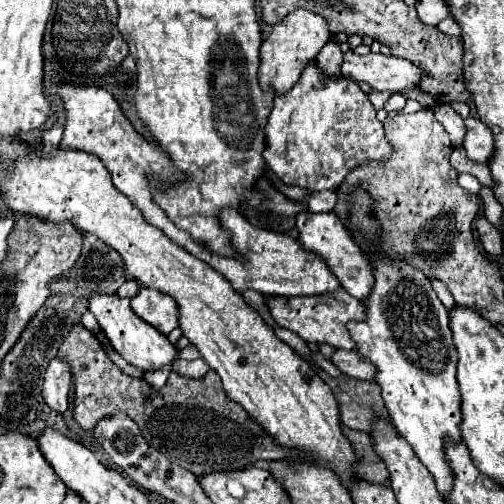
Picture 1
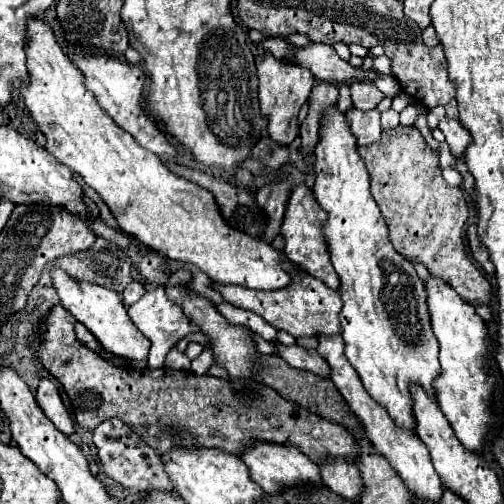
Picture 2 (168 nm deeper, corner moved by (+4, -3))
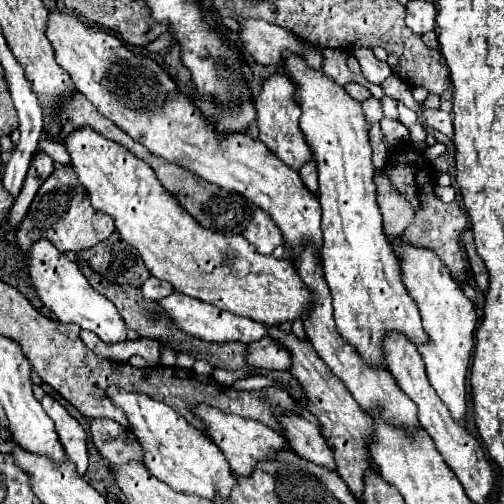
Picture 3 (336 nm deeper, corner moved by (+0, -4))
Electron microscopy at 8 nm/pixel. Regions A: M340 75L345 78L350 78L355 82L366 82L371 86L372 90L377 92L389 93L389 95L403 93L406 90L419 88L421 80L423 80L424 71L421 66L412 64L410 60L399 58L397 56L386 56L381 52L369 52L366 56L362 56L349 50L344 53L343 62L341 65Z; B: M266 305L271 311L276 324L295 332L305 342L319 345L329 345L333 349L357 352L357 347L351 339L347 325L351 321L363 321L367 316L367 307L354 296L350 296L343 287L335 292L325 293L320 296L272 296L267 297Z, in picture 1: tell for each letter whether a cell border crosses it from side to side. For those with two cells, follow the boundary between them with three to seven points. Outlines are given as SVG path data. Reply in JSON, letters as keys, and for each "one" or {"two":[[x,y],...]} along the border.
{"A":"one","B":"one"}

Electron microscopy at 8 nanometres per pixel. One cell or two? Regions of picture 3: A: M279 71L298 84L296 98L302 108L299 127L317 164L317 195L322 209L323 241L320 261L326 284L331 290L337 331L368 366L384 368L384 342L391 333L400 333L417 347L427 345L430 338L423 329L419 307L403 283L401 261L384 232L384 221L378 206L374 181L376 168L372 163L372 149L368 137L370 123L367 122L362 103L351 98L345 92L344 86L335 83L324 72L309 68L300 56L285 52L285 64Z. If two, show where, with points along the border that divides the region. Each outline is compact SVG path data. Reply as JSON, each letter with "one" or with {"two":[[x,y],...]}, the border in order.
{"A":"one"}

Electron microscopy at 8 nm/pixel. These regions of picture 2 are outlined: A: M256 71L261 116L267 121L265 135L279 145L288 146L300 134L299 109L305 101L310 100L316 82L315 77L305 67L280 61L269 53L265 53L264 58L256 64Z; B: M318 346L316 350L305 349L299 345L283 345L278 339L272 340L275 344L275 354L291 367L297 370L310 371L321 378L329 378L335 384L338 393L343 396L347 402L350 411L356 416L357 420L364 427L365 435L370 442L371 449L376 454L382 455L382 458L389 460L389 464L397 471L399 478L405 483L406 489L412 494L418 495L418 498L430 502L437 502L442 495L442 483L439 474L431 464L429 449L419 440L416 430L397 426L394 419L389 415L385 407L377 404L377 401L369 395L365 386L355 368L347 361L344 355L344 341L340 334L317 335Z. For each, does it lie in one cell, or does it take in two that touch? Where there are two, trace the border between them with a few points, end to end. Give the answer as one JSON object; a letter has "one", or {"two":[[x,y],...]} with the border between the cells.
{"A":"one","B":{"two":[[316,350],[328,364],[328,377]]}}

